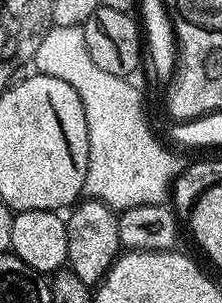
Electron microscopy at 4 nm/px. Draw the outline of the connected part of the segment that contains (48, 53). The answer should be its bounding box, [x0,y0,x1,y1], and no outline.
[32,27,176,213]

